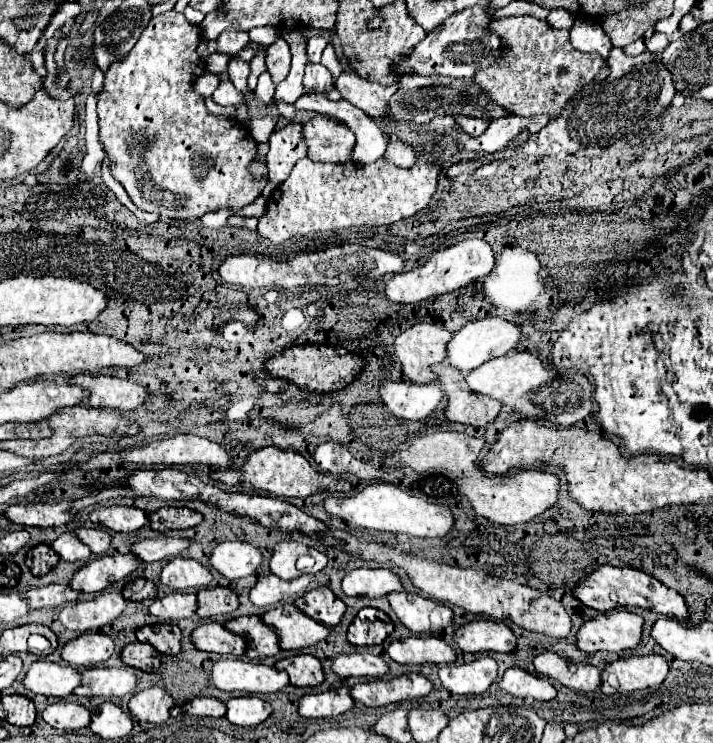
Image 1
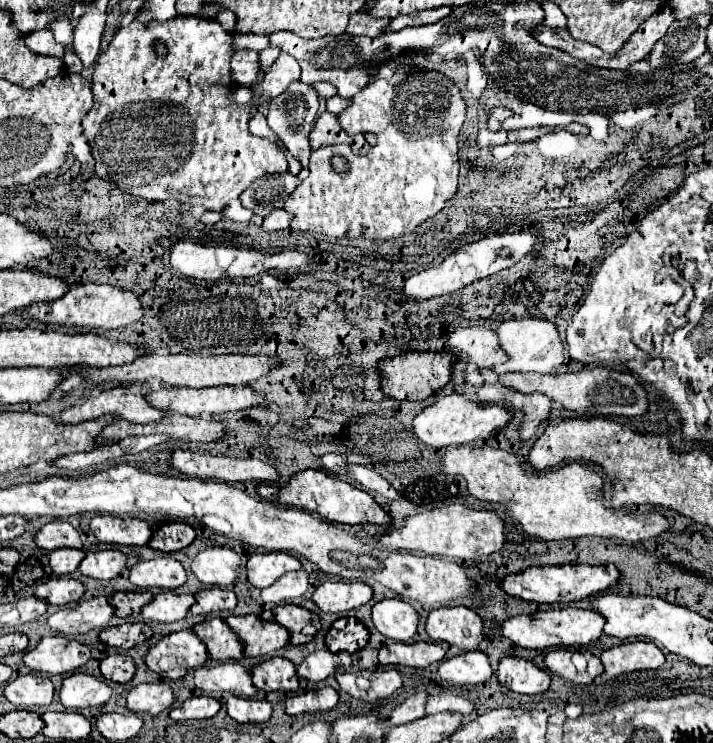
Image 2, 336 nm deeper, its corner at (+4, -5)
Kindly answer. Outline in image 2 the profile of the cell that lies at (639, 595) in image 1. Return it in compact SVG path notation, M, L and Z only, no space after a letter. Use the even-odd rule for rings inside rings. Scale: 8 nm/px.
M566 564L566 566L532 566L524 572L510 574L498 582L498 586L514 598L522 598L538 604L558 604L576 602L594 592L600 592L618 582L618 570L614 566L586 566L586 564Z

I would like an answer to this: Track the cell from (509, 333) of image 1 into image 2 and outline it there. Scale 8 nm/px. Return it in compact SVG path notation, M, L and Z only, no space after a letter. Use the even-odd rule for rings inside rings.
M522 318L522 320L508 320L502 322L498 328L498 338L500 346L508 354L508 362L494 366L496 374L506 374L506 372L538 372L538 374L558 374L560 368L566 362L564 354L564 344L558 334L556 324L550 320L542 318Z

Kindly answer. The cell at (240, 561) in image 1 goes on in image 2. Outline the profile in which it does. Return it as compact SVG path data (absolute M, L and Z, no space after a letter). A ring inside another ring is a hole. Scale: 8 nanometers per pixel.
M206 548L192 560L190 570L206 586L228 588L240 574L240 556L228 548Z

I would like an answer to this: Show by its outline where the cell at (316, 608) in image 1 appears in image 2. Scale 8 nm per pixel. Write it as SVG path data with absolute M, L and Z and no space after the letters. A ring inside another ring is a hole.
M282 604L282 606L276 606L274 610L264 610L260 618L278 622L280 626L284 626L290 634L290 644L306 644L320 630L318 614L294 604Z

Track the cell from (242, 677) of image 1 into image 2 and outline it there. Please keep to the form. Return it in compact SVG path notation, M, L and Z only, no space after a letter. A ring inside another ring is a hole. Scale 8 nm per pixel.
M220 662L218 666L200 666L194 672L194 684L202 692L232 692L238 696L254 696L250 672L236 662Z

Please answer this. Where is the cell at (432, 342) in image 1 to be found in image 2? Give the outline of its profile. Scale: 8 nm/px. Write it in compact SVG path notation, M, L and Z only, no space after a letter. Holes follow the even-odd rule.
M458 328L448 336L448 346L458 356L464 356L464 362L468 362L466 384L476 388L484 386L482 368L506 362L506 352L498 344L498 334L488 328Z

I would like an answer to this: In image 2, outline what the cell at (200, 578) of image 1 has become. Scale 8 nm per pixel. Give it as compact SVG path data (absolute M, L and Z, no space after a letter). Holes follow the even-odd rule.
M164 556L134 564L130 568L130 582L138 588L176 590L186 582L186 572L178 560Z

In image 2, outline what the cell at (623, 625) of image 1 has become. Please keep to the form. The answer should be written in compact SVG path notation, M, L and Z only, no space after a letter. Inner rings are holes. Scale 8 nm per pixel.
M562 608L562 610L544 610L532 614L520 614L508 618L500 624L500 634L510 638L514 644L532 650L546 650L546 648L574 648L574 646L588 646L602 636L606 620L594 610L580 610L580 608Z

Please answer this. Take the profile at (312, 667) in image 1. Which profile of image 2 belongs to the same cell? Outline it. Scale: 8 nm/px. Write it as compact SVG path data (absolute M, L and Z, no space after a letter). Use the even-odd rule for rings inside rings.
M274 656L252 668L252 684L258 690L296 690L298 674L290 660Z

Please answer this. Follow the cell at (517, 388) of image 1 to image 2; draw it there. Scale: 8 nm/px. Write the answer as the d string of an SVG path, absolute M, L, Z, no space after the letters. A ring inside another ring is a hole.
M596 366L596 368L586 368L580 372L572 372L572 374L502 374L500 376L504 386L510 386L514 390L520 392L540 392L550 396L556 404L560 404L562 408L574 412L576 416L606 416L606 418L630 418L630 416L640 416L648 410L648 396L646 390L642 386L642 382L630 374L630 372L622 372L622 370L614 370L614 368L604 368L604 366Z

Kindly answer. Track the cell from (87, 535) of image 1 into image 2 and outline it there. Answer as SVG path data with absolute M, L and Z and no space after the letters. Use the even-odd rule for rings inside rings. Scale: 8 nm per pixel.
M48 522L34 534L34 542L44 550L58 550L58 548L82 548L80 534L68 522Z

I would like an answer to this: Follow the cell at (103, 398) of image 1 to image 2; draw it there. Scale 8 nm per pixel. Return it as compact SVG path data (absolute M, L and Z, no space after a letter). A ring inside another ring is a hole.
M218 386L218 388L202 388L202 390L162 388L158 392L148 392L146 398L158 410L166 410L174 414L188 414L188 416L214 416L214 414L224 414L224 412L238 412L238 410L260 406L264 402L264 394L256 392L250 386Z

